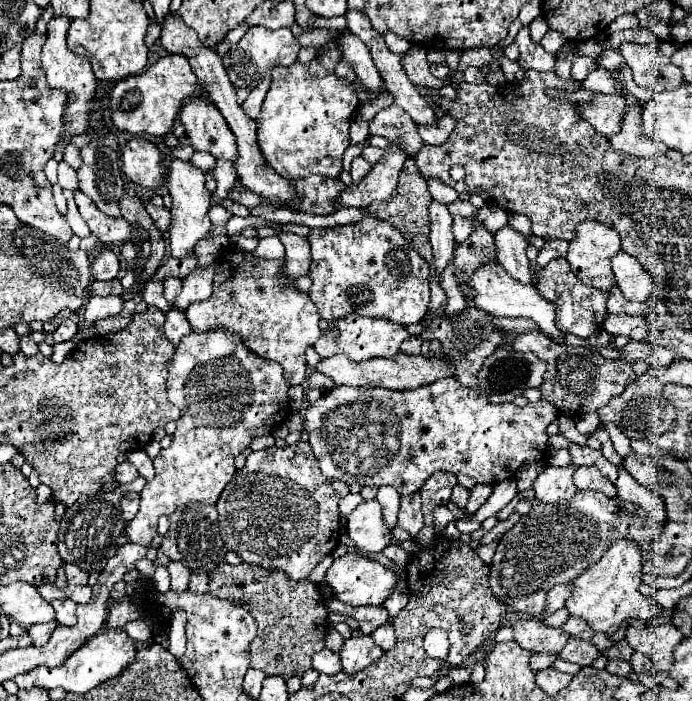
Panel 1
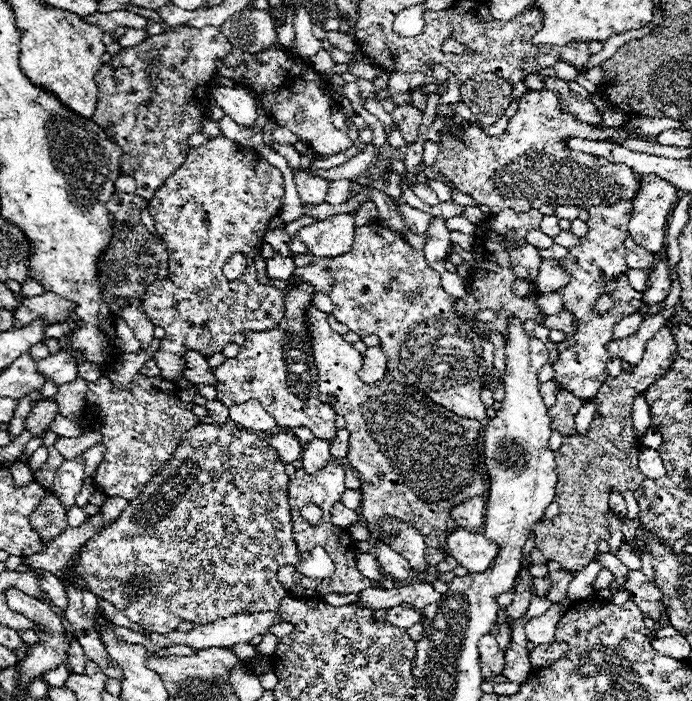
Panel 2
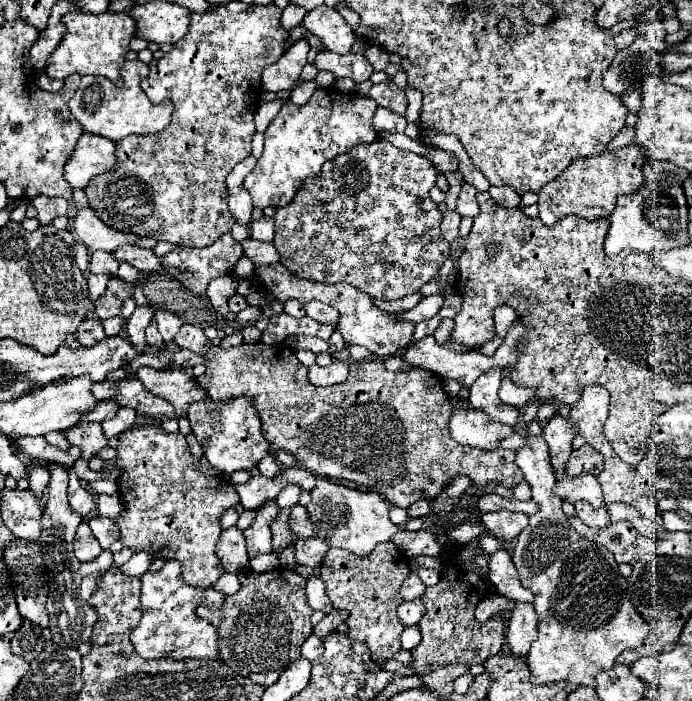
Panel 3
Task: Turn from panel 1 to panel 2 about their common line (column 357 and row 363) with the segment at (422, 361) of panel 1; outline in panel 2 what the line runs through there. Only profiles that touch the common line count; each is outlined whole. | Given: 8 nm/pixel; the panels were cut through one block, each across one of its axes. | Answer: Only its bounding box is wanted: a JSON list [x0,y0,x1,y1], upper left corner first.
[358,346,386,384]

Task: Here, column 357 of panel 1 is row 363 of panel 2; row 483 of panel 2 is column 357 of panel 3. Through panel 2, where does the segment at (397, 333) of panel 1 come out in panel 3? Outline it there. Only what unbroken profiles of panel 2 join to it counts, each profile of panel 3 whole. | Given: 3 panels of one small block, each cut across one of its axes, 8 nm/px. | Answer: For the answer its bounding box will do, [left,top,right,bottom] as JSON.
[174,324,524,508]

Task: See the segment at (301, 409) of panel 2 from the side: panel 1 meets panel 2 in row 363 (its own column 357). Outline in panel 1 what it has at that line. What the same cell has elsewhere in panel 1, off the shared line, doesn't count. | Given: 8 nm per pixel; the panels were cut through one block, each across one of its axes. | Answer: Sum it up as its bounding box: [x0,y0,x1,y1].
[308,216,430,326]

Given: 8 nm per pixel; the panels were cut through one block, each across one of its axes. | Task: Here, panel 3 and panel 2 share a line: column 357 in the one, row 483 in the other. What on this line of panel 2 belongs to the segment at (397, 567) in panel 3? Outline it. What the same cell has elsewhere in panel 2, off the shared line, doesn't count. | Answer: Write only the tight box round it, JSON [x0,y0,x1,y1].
[532,324,676,572]

